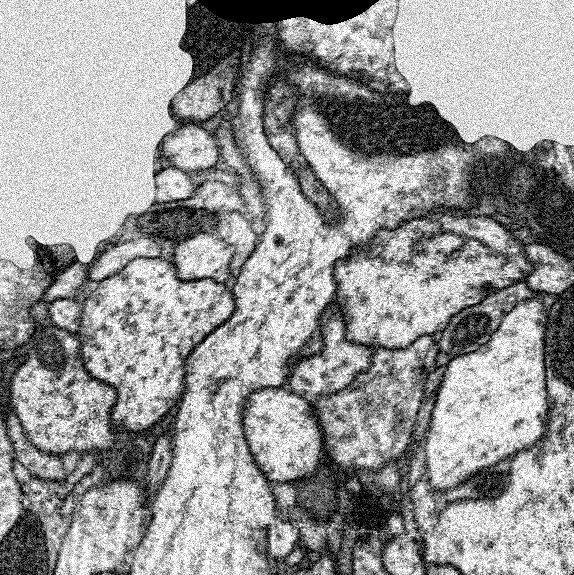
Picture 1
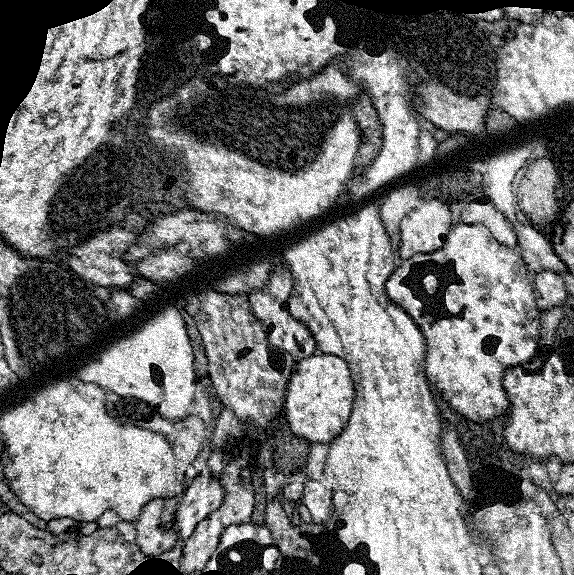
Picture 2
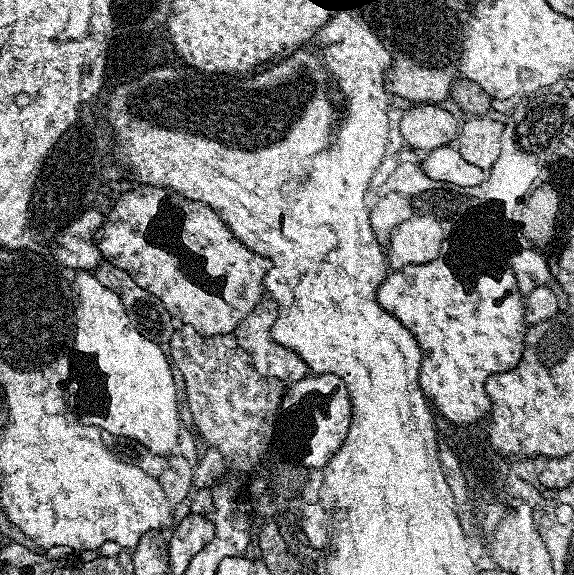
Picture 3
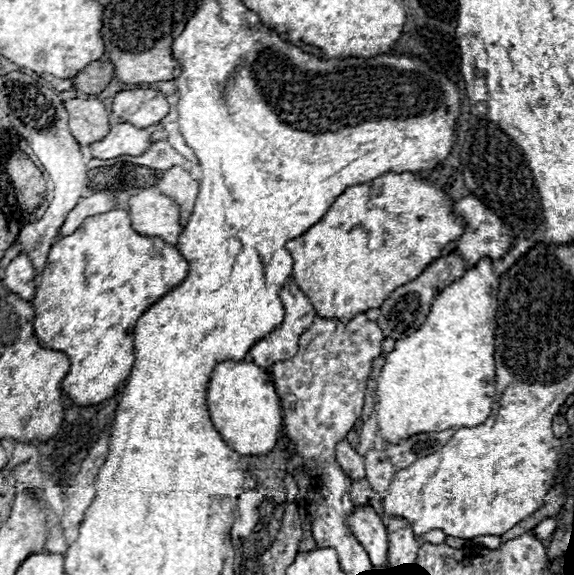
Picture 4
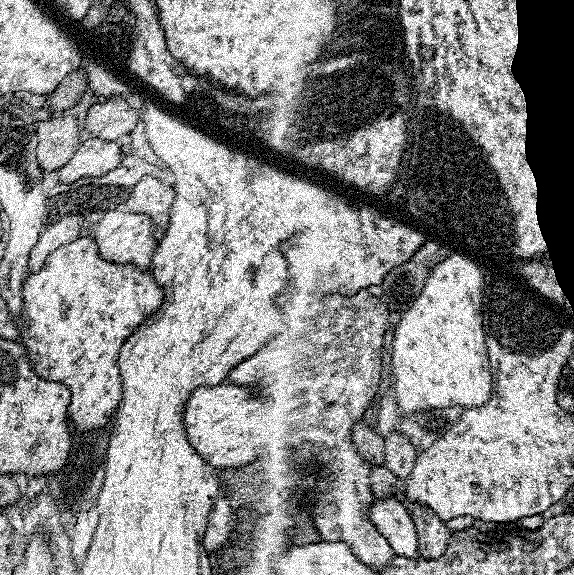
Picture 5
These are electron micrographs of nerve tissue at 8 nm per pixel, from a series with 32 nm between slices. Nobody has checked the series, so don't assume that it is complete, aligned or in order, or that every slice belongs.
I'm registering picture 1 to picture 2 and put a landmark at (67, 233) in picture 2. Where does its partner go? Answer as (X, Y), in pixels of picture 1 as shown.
(573, 252)

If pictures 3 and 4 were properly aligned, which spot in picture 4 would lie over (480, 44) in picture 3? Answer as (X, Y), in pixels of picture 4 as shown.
(87, 26)

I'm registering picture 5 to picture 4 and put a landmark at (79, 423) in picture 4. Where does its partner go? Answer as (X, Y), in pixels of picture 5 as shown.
(82, 449)

